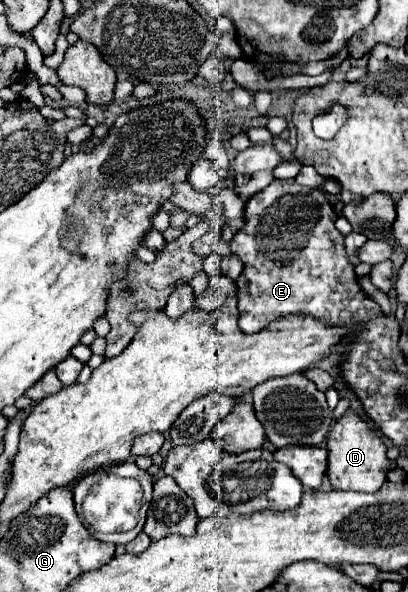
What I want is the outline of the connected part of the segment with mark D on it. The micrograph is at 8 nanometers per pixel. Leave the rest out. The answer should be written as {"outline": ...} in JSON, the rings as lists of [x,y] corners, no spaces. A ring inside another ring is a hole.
{"outline":[[[348,410],[330,430],[328,436],[328,480],[334,490],[354,490],[374,494],[386,482],[386,472],[390,470],[390,460],[386,458],[386,446],[368,424]]]}

